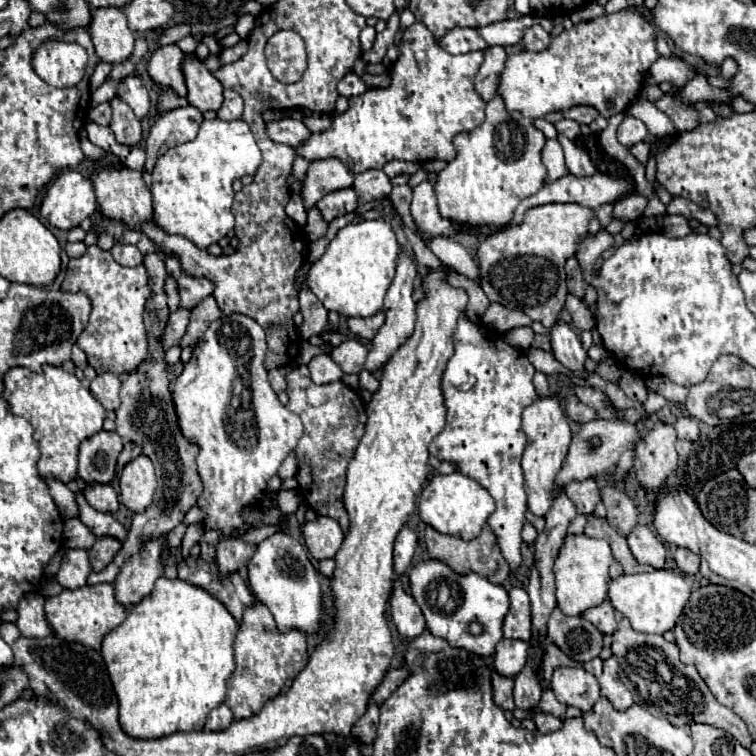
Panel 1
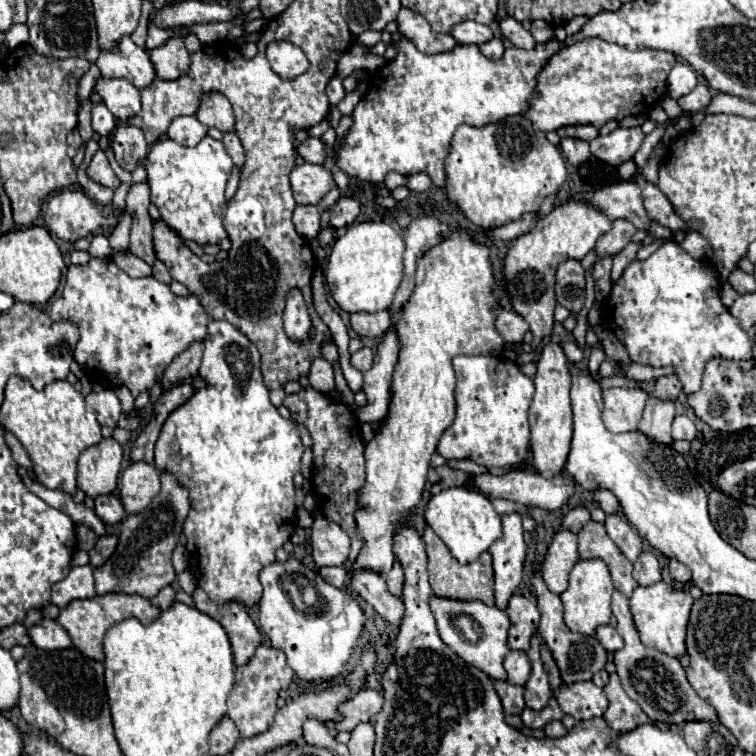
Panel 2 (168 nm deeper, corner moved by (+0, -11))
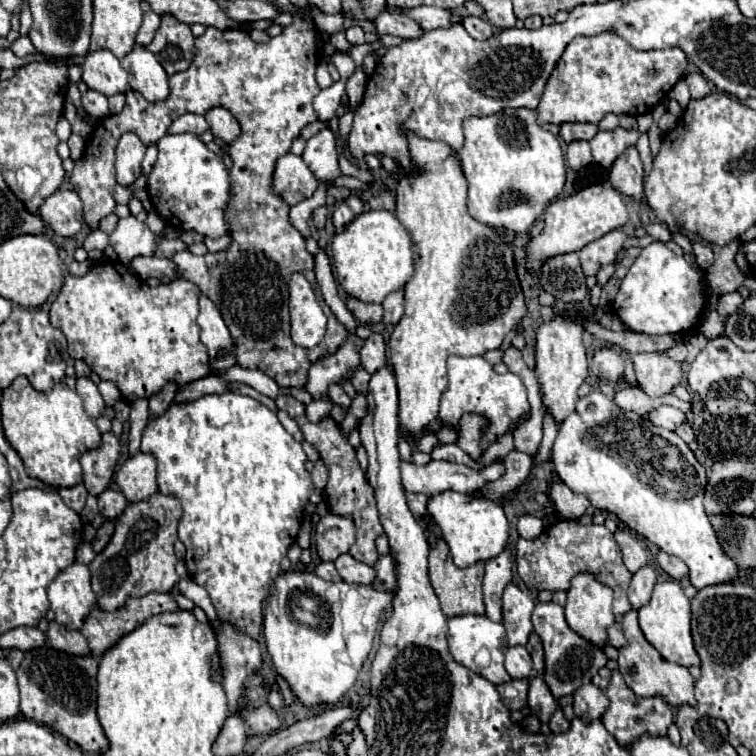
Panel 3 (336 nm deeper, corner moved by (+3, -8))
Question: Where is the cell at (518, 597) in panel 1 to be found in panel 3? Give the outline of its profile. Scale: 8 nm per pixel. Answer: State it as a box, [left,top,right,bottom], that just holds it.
[502,583,534,645]

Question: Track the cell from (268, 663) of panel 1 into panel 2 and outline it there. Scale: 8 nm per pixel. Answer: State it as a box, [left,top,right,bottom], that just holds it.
[227,644,295,736]

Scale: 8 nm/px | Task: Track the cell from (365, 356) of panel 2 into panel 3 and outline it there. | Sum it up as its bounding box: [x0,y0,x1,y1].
[360,333,388,373]

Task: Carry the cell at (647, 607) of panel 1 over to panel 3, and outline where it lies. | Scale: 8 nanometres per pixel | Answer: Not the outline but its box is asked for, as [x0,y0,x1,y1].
[640,581,700,667]

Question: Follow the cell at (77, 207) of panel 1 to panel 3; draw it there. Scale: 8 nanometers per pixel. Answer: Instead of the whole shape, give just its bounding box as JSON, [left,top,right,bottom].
[40,189,82,237]

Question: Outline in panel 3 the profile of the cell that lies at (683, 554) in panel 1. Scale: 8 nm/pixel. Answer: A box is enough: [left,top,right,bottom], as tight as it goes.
[656,551,688,579]

